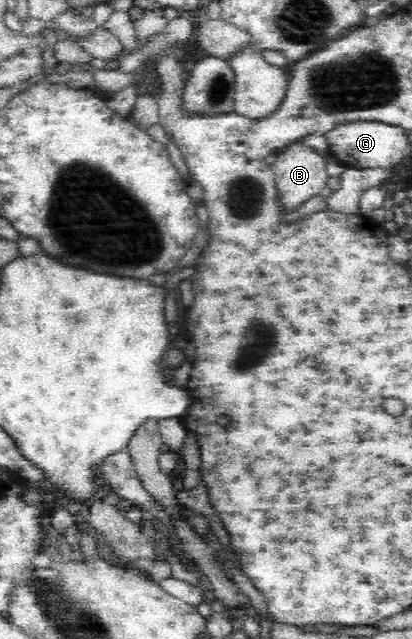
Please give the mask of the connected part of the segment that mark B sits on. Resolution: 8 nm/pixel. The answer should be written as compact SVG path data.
M301 142L289 143L277 151L277 160L272 165L272 172L275 175L276 187L283 207L287 210L295 210L303 202L319 195L330 177L326 172L327 161L321 152Z

